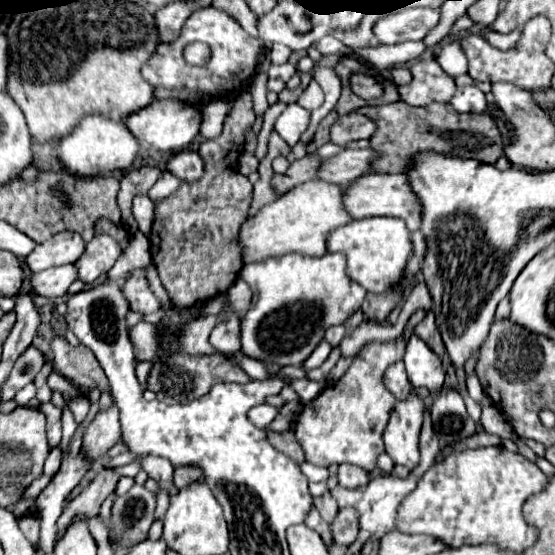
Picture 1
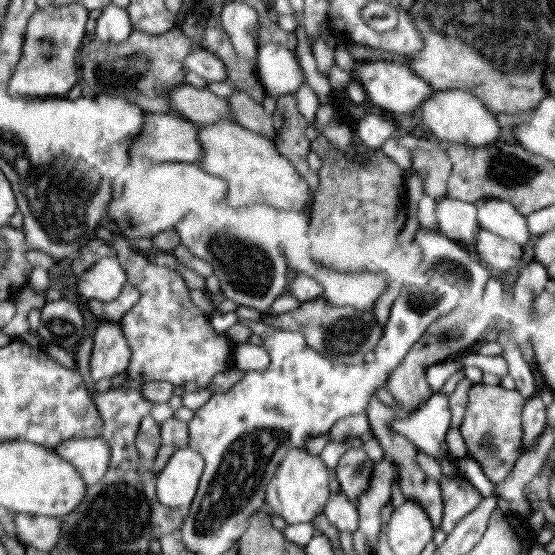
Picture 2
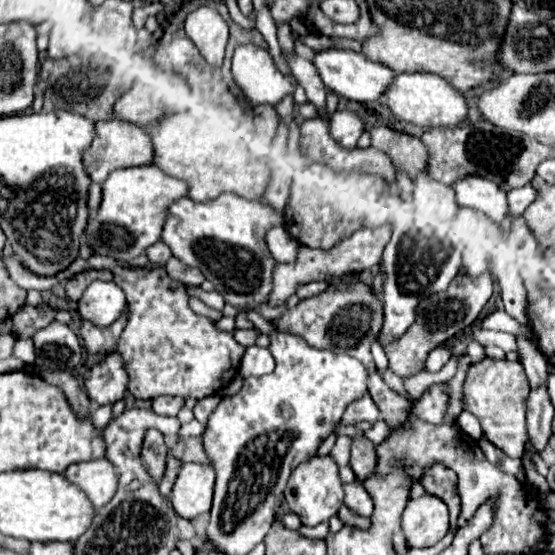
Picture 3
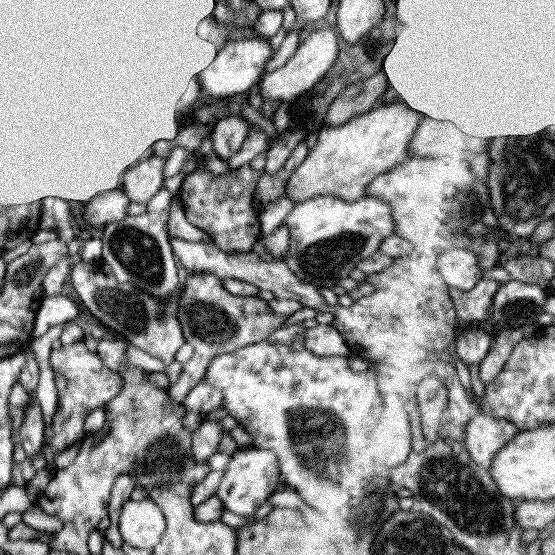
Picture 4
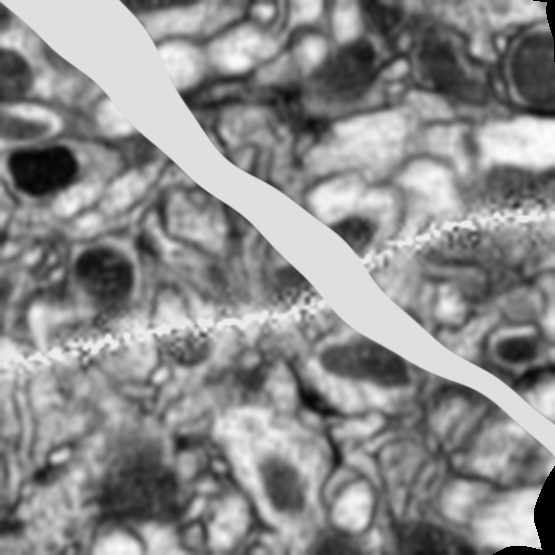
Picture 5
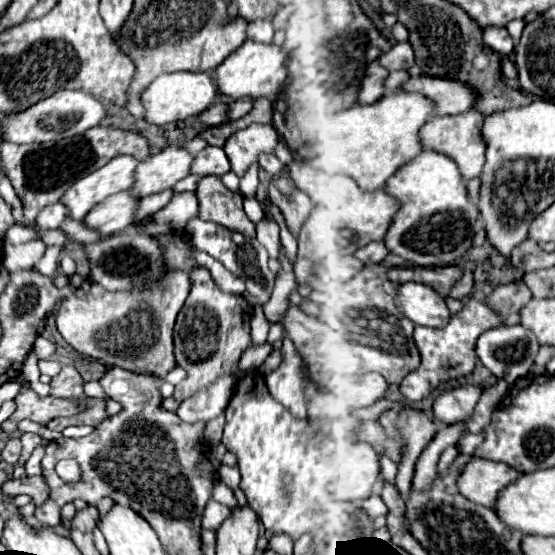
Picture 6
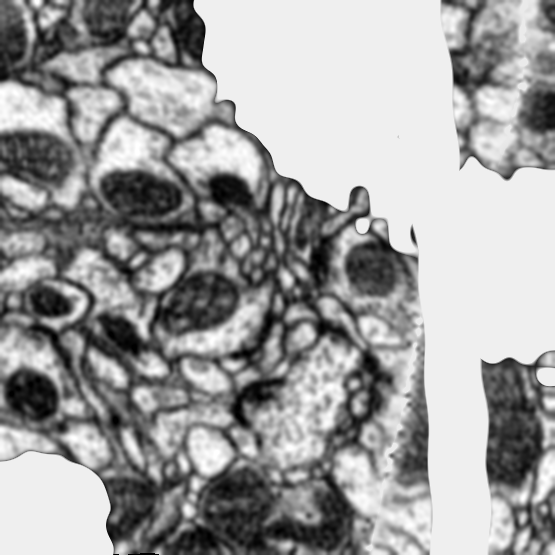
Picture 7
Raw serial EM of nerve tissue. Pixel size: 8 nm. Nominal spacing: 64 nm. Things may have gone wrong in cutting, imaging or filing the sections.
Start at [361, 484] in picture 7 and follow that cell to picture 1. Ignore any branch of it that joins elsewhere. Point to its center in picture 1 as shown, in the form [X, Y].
[195, 527]

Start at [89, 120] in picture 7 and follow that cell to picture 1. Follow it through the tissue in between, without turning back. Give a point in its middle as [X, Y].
[379, 193]

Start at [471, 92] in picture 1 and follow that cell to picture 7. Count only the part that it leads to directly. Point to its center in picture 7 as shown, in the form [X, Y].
[50, 15]

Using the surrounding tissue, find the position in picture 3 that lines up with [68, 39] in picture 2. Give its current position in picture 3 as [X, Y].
[21, 58]

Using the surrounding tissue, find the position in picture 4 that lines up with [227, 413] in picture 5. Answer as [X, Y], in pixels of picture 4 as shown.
[258, 382]

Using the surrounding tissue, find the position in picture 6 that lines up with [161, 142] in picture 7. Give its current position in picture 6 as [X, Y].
[406, 185]

